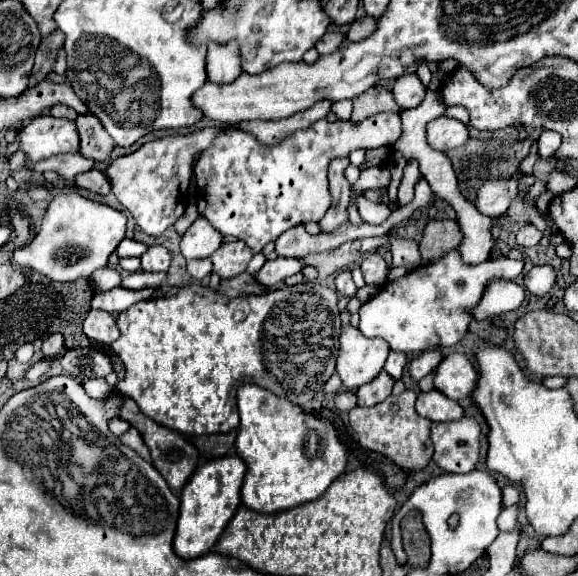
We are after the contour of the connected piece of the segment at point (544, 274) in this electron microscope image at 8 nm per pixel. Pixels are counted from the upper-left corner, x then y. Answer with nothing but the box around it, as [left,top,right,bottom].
[525,265,557,297]

